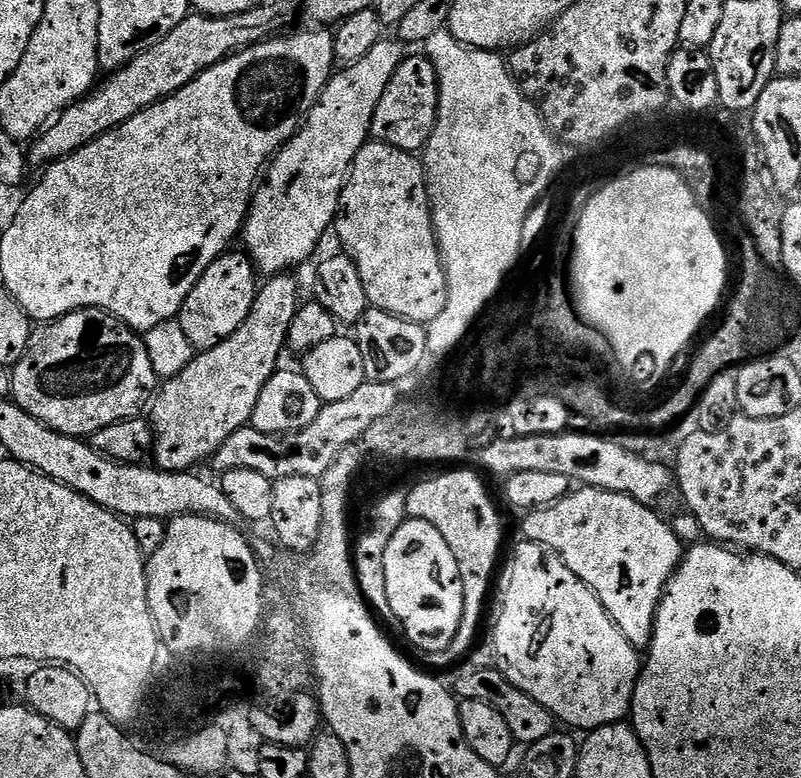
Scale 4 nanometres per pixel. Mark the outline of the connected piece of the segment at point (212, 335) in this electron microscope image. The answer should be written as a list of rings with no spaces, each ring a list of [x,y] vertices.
[[[243,250],[225,251],[219,258],[202,274],[202,278],[190,290],[186,302],[182,306],[178,317],[178,323],[190,338],[193,349],[205,352],[230,338],[234,330],[246,322],[246,318],[252,312],[258,291],[257,269],[252,263],[251,256]]]

